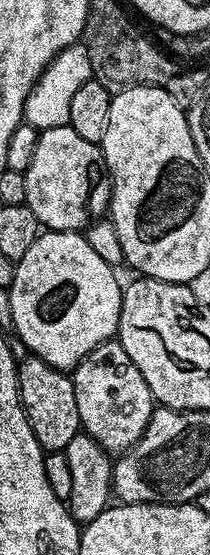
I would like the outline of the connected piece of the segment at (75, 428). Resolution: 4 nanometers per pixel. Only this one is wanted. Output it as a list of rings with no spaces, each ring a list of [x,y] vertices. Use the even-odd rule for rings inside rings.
[[[35,356],[19,359],[16,382],[20,386],[20,402],[30,428],[45,452],[62,452],[76,434],[81,433],[78,400],[74,400],[74,384],[65,371],[46,364]]]

